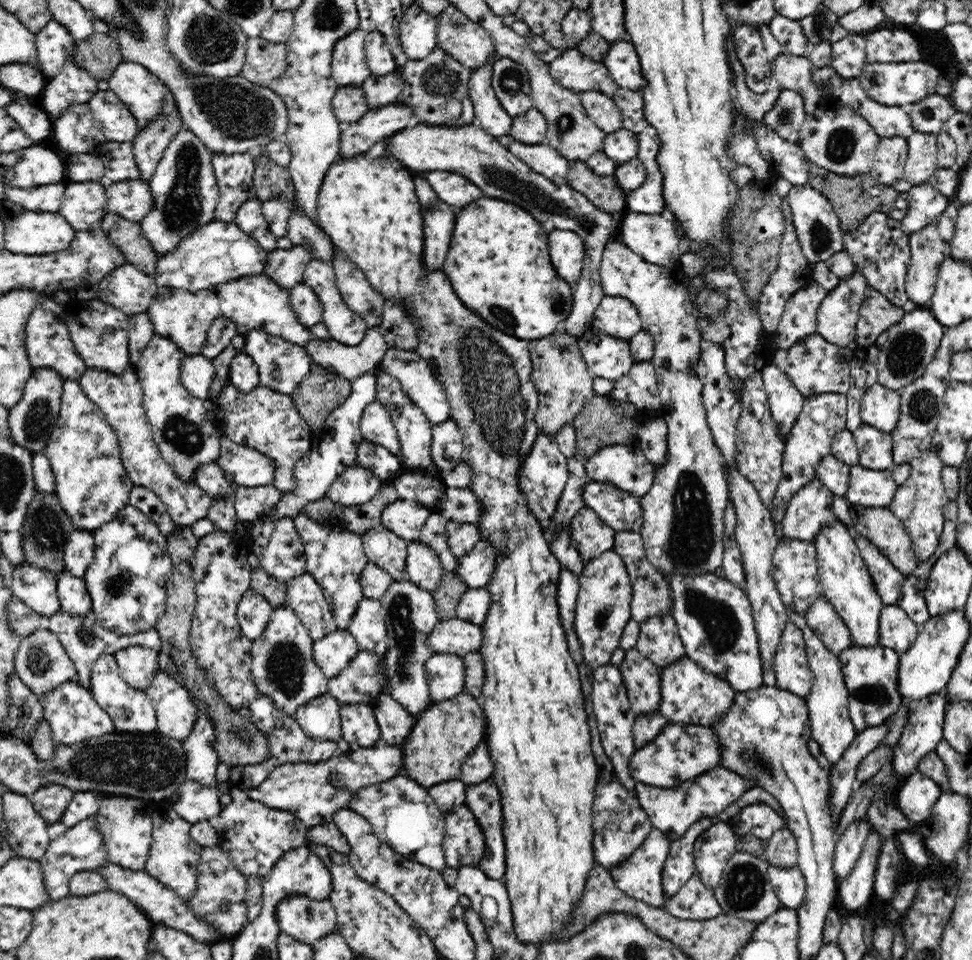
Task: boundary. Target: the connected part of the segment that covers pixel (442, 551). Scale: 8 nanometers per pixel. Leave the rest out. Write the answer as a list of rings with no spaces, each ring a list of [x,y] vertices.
[[[433,512],[421,528],[420,543],[427,544],[443,564],[446,571],[454,571],[457,567],[457,557],[451,552],[447,541],[446,522],[440,513]]]

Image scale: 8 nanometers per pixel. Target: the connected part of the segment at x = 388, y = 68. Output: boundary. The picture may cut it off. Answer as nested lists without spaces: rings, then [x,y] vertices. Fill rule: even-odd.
[[[368,30],[368,33],[366,33],[365,57],[371,74],[378,76],[390,74],[398,67],[394,62],[386,37],[378,30]]]

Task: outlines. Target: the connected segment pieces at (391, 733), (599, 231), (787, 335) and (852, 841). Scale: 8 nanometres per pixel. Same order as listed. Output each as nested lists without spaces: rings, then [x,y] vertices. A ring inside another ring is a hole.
[[[382,694],[372,700],[368,706],[373,708],[373,714],[375,715],[374,720],[376,721],[376,725],[380,728],[380,737],[382,740],[390,744],[390,746],[401,747],[404,745],[410,732],[413,730],[416,717],[409,716],[409,713],[406,712],[406,710],[396,700]]]
[[[416,122],[414,126],[406,127],[404,130],[398,130],[396,134],[380,140],[384,142],[385,156],[398,161],[402,167],[412,171],[415,175],[425,175],[432,171],[446,171],[449,173],[456,173],[465,179],[472,182],[483,192],[484,197],[494,198],[496,200],[504,200],[516,204],[527,212],[538,222],[542,223],[546,220],[551,220],[556,230],[568,230],[578,234],[582,238],[582,243],[585,247],[585,260],[583,261],[583,268],[580,278],[575,282],[574,289],[572,289],[572,310],[567,318],[560,322],[560,329],[568,335],[576,338],[582,338],[586,332],[592,329],[592,320],[594,310],[598,308],[600,300],[605,295],[602,290],[602,283],[600,283],[600,264],[602,261],[602,254],[605,250],[606,240],[615,235],[618,236],[621,226],[621,218],[623,213],[619,215],[612,215],[608,212],[603,212],[595,208],[593,204],[586,199],[584,194],[579,194],[578,191],[573,190],[567,184],[557,186],[552,183],[550,179],[532,171],[526,163],[522,162],[514,154],[510,153],[505,146],[502,146],[496,137],[490,136],[480,125],[476,122],[470,124],[428,124],[427,122]]]
[[[814,282],[792,293],[775,331],[777,349],[790,348],[794,342],[817,333],[816,310],[827,290]]]
[[[865,818],[852,822],[841,837],[837,838],[834,846],[834,860],[832,860],[832,871],[836,882],[839,883],[852,872],[870,831],[871,826]]]

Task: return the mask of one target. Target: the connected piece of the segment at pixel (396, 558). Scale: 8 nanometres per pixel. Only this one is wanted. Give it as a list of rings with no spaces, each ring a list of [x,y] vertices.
[[[376,526],[361,535],[365,555],[370,563],[390,573],[393,582],[408,581],[406,574],[406,546],[402,540],[384,526]]]

